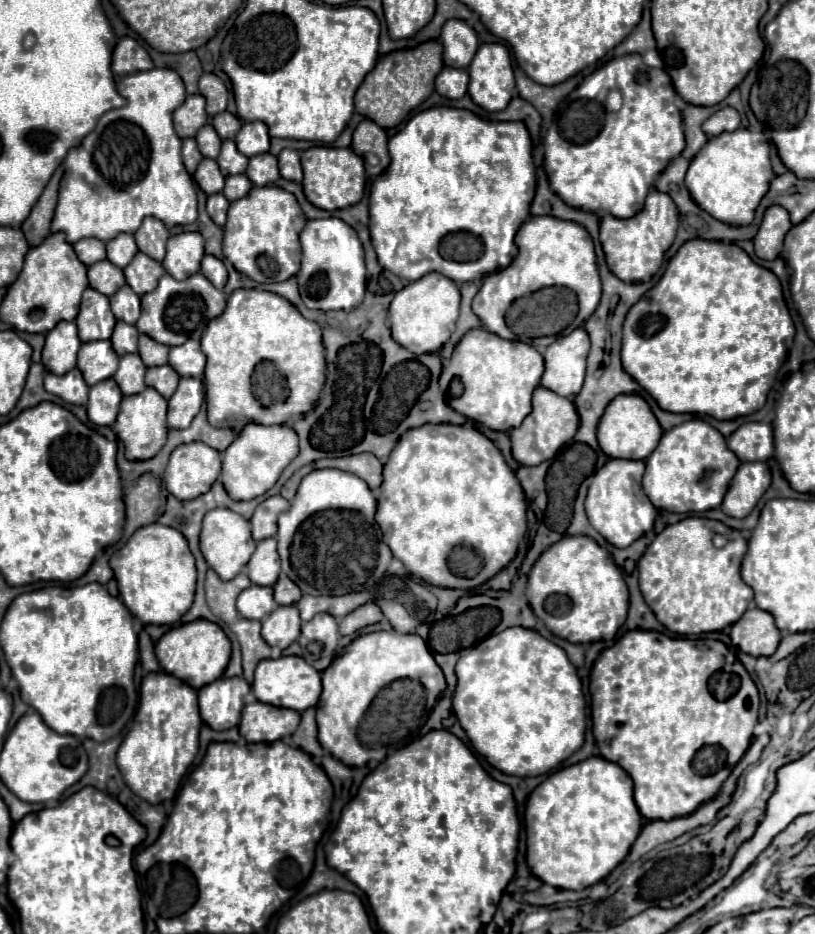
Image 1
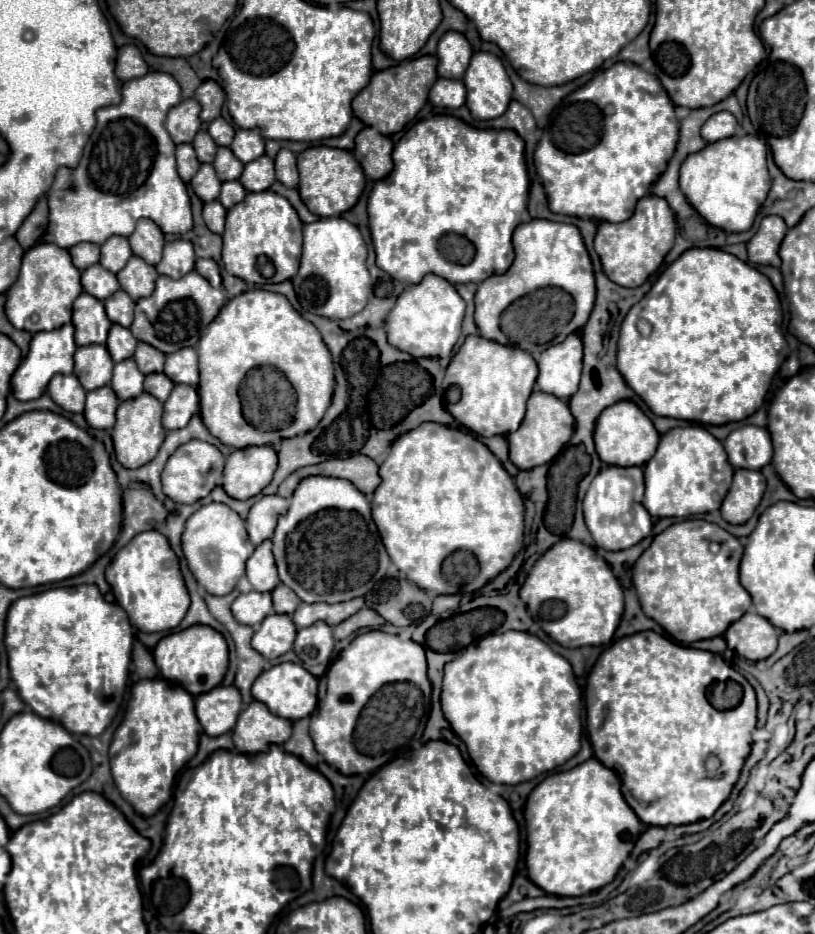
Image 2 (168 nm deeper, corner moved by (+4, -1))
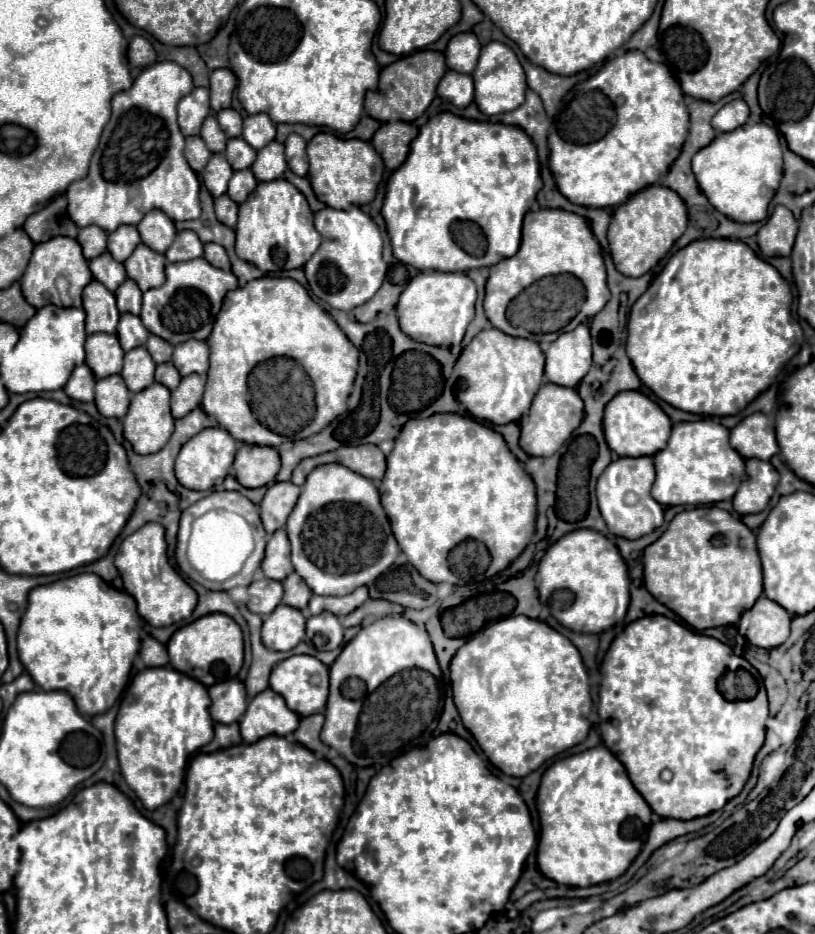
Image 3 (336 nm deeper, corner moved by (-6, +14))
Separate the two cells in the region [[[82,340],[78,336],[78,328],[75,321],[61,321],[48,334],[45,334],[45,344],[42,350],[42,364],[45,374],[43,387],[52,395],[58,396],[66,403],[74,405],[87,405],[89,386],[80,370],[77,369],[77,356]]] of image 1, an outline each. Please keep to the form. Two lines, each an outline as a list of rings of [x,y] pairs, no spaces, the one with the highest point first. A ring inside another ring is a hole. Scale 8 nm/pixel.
[[[75,321],[58,322],[52,331],[45,334],[41,355],[45,372],[64,375],[77,367],[77,356],[82,342]]]
[[[77,367],[67,371],[64,375],[54,375],[50,371],[45,372],[43,387],[48,393],[58,396],[68,404],[87,405],[89,386],[86,385],[85,379]]]

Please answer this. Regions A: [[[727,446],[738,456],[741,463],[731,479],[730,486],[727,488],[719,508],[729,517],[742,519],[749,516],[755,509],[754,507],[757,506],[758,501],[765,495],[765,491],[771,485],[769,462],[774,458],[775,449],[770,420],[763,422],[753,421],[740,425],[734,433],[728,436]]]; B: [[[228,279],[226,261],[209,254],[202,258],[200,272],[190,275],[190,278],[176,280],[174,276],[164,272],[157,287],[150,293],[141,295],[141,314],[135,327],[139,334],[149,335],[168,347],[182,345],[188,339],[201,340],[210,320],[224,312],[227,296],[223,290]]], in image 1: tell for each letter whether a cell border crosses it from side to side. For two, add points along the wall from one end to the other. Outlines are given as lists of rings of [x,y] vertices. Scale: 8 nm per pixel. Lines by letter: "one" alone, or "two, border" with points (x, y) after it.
A: two, border (741, 462), (764, 459), (768, 463)
B: two, border (199, 272), (211, 282), (222, 291)

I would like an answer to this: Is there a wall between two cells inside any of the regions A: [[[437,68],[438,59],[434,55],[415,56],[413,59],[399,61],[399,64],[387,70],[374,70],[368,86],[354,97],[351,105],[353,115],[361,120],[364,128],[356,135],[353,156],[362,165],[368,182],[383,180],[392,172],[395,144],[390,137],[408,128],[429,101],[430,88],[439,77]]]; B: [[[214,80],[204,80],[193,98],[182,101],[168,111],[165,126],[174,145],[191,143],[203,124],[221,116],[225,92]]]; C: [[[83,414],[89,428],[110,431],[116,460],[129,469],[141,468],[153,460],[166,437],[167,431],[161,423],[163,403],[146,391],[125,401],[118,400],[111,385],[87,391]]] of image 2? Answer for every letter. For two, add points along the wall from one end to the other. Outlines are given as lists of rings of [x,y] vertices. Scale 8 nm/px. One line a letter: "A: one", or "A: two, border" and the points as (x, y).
A: two, border (364, 127), (374, 127), (389, 137)
B: two, border (193, 98), (199, 104), (199, 117), (202, 124)
C: two, border (121, 401), (117, 406), (115, 421), (110, 430)

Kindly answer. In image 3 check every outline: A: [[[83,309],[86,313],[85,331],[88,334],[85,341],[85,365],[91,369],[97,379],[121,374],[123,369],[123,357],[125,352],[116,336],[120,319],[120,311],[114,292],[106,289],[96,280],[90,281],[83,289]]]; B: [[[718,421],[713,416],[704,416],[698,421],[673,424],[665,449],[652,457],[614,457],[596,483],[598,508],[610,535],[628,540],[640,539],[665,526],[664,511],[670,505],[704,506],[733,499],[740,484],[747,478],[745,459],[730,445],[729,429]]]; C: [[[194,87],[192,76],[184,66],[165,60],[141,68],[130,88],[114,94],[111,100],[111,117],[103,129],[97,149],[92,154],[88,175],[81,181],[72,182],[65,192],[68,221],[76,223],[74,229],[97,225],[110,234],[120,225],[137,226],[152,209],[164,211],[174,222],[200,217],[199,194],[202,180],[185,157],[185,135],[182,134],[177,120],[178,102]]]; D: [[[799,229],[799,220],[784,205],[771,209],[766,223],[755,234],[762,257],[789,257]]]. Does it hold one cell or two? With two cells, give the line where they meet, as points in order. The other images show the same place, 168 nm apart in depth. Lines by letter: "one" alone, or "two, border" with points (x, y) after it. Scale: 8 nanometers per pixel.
A: two, border (88, 334), (92, 332), (115, 334)
B: two, border (652, 457), (654, 479), (650, 494), (665, 507)
C: one
D: one

